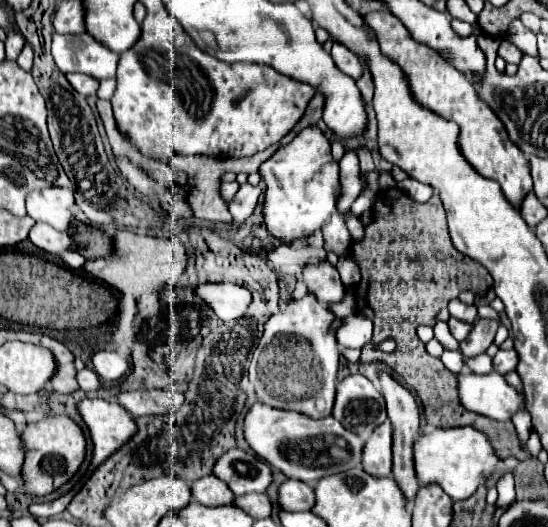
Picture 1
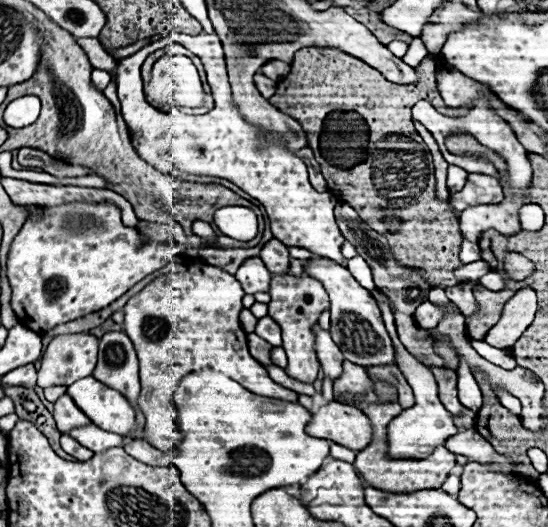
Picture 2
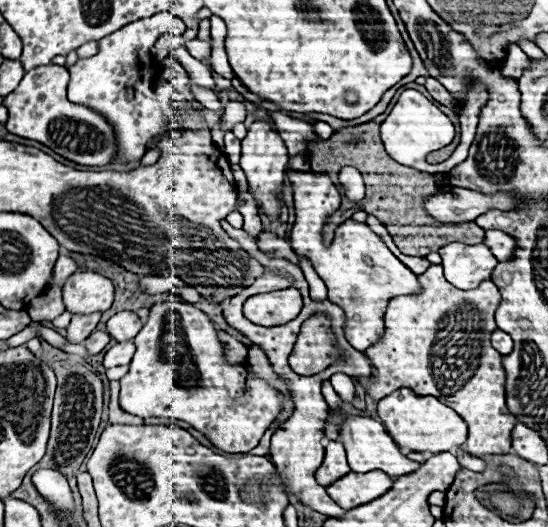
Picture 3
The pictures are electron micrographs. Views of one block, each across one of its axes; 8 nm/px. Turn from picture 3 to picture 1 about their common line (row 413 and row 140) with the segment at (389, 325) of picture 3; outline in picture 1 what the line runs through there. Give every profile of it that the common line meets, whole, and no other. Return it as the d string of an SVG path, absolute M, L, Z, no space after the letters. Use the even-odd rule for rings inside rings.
M386 10L370 12L364 16L364 22L374 32L374 36L380 44L380 52L386 58L390 58L392 62L396 62L402 68L402 72L406 74L408 88L410 88L410 94L414 96L414 100L420 106L432 110L434 114L438 114L446 120L452 120L460 126L460 138L458 138L460 154L464 154L466 162L476 172L480 172L484 178L496 180L500 184L506 200L512 202L512 206L520 208L524 194L528 194L528 190L532 190L528 158L516 146L512 146L504 124L488 108L488 104L478 98L474 86L466 80L466 76L460 74L460 70L456 70L452 64L448 64L442 56L438 56L430 46L416 42L412 38L412 34L408 34L408 28L402 26L402 22L396 16L392 16L390 12L386 12Z

